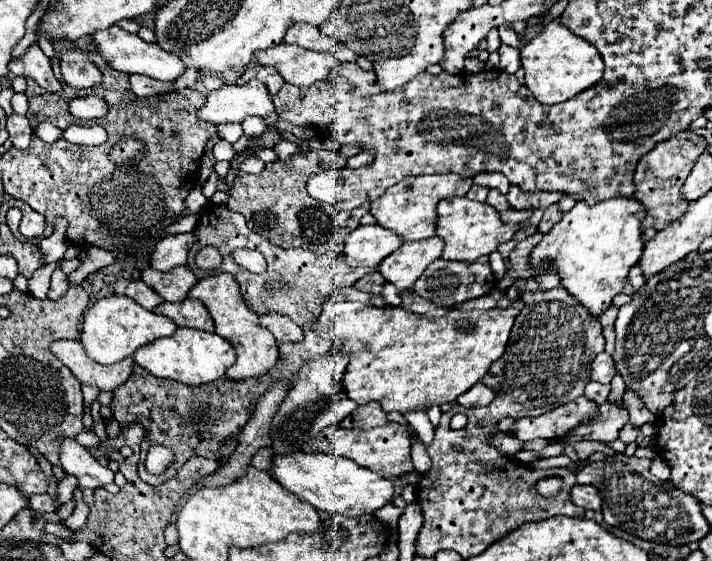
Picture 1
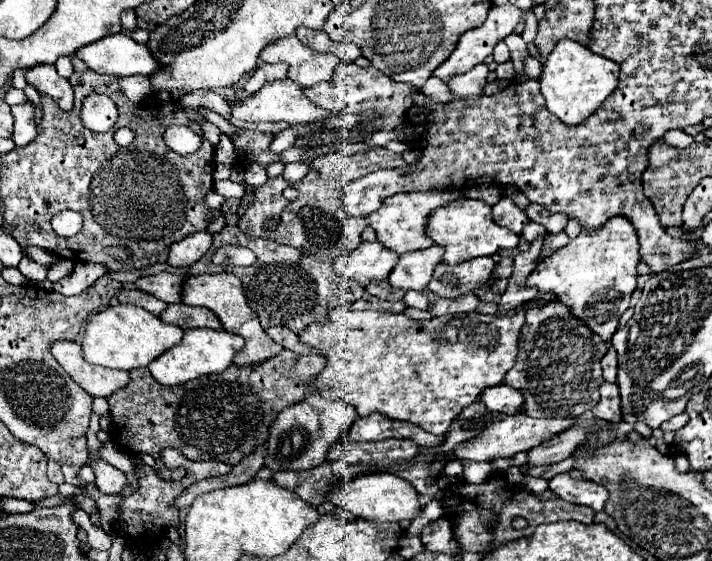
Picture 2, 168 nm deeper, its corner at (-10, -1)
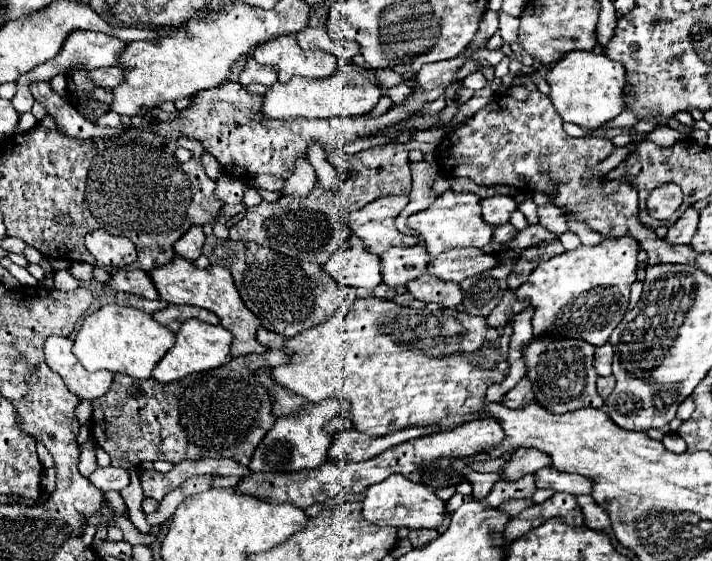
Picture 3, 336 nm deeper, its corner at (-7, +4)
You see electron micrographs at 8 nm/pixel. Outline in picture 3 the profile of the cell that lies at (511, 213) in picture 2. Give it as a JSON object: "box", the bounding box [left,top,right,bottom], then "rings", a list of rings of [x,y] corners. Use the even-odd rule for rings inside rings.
{"box":[481,195,517,227],"rings":[[[493,195],[487,199],[481,199],[481,217],[485,223],[497,227],[509,221],[509,215],[517,209],[517,203],[513,197],[507,195]]]}

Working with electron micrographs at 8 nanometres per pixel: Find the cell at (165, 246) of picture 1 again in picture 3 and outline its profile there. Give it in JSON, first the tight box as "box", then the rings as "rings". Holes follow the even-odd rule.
{"box":[175,225,205,261],"rings":[[[193,225],[177,243],[175,243],[175,253],[183,259],[189,259],[189,261],[195,261],[199,255],[201,255],[201,249],[203,249],[203,243],[205,243],[205,235],[203,235],[203,229],[201,225]]]}

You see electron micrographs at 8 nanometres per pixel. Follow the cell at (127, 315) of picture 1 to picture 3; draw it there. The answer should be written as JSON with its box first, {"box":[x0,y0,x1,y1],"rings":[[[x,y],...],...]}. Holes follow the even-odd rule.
{"box":[73,303,175,379],"rings":[[[117,303],[103,305],[99,311],[85,317],[75,335],[73,353],[87,371],[111,371],[135,379],[149,379],[155,365],[175,345],[175,333],[155,323],[155,319],[139,309],[121,307]]]}

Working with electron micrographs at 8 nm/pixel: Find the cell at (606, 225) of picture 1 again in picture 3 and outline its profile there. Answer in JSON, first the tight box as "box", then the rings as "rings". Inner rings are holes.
{"box":[515,235,639,347],"rings":[[[625,235],[625,237],[621,237],[621,239],[605,239],[603,243],[599,243],[599,245],[595,245],[595,247],[585,247],[585,245],[581,245],[579,249],[575,249],[575,251],[567,251],[567,253],[563,253],[563,255],[557,255],[557,257],[553,257],[553,259],[549,259],[549,261],[543,261],[543,263],[539,263],[539,267],[529,275],[529,279],[515,291],[515,295],[517,295],[517,299],[529,299],[529,303],[531,303],[531,307],[535,309],[535,313],[533,313],[533,335],[537,337],[537,335],[561,335],[561,337],[567,337],[567,339],[583,339],[583,341],[587,341],[587,343],[591,343],[591,345],[595,345],[595,347],[601,347],[601,345],[605,345],[607,341],[609,341],[609,335],[611,335],[611,331],[617,327],[617,323],[623,319],[623,315],[625,315],[625,311],[627,311],[627,305],[629,305],[629,289],[631,289],[631,285],[633,285],[633,281],[635,281],[635,271],[637,271],[637,267],[639,267],[639,261],[637,261],[637,253],[639,253],[639,243],[633,239],[633,237],[629,237],[629,235]]]}

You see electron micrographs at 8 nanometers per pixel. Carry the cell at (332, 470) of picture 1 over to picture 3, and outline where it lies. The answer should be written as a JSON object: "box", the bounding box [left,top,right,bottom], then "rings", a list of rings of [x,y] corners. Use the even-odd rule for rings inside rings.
{"box":[363,475,445,529],"rings":[[[391,475],[385,481],[371,485],[365,491],[363,501],[363,517],[379,527],[407,527],[407,529],[435,529],[445,519],[445,501],[441,501],[435,491],[423,487],[421,483],[413,483],[403,475]]]}

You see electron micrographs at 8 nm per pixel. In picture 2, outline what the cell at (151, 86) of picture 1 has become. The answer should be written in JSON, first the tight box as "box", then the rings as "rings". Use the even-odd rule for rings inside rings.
{"box":[120,76,154,102],"rings":[[[128,76],[128,78],[122,78],[120,86],[122,86],[124,96],[128,96],[128,100],[132,100],[132,102],[140,102],[142,98],[154,94],[154,88],[152,88],[148,76]]]}

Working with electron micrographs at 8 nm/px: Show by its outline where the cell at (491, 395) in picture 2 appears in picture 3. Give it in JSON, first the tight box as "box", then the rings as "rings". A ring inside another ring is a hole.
{"box":[503,377,533,409],"rings":[[[523,377],[523,379],[505,395],[503,405],[517,409],[517,407],[523,407],[523,405],[529,403],[529,401],[533,401],[533,385],[529,383],[529,379]]]}

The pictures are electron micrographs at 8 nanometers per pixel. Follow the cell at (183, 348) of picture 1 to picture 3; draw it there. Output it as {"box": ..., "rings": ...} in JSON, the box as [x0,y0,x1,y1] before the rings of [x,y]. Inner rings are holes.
{"box":[153,319,233,383],"rings":[[[187,319],[177,331],[175,347],[167,351],[161,363],[153,369],[153,379],[159,383],[173,383],[187,375],[221,367],[231,359],[231,351],[229,351],[231,341],[233,341],[233,335],[223,325],[209,325],[199,319]]]}

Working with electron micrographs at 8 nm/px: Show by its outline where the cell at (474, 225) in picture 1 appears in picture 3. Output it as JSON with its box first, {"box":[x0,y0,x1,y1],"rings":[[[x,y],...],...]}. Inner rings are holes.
{"box":[407,191,493,257],"rings":[[[457,191],[441,193],[433,201],[433,205],[411,215],[407,219],[407,227],[415,229],[421,235],[431,257],[437,257],[439,253],[447,251],[447,249],[455,249],[455,247],[477,247],[477,249],[481,249],[493,239],[493,227],[481,219],[479,197],[473,193],[457,193]]]}

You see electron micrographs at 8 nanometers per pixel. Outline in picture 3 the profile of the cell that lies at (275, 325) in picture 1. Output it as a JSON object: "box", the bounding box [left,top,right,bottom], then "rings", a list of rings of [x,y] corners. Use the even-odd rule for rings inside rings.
{"box":[257,329,287,353],"rings":[[[259,329],[257,331],[257,341],[263,345],[263,347],[269,347],[269,349],[281,349],[287,353],[287,347],[285,347],[285,337],[283,335],[277,335],[273,331],[267,331],[267,329]]]}

